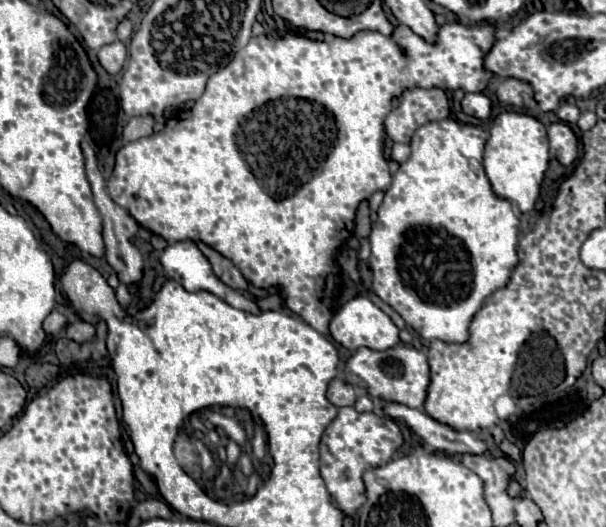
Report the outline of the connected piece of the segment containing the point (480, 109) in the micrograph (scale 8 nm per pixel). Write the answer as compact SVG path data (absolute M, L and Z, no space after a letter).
M466 93L462 99L462 111L466 115L488 119L490 117L490 99L484 93Z

